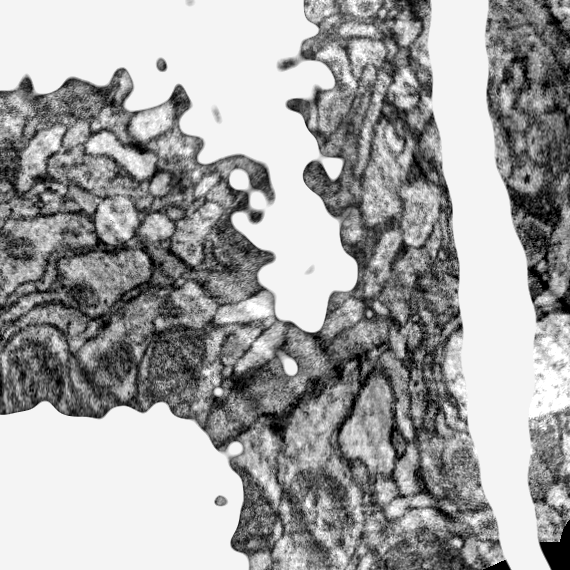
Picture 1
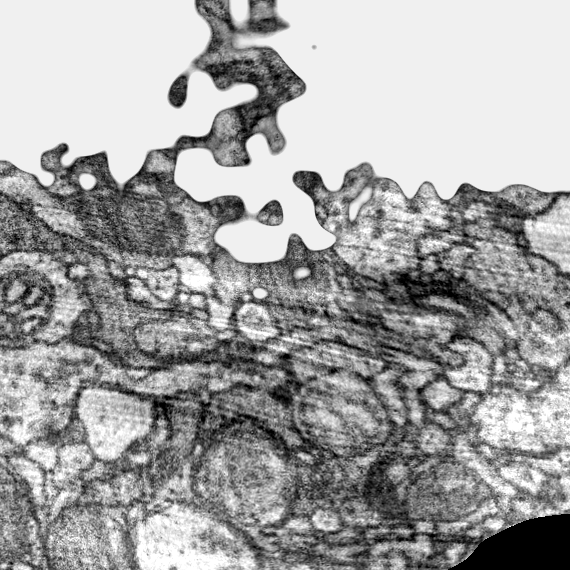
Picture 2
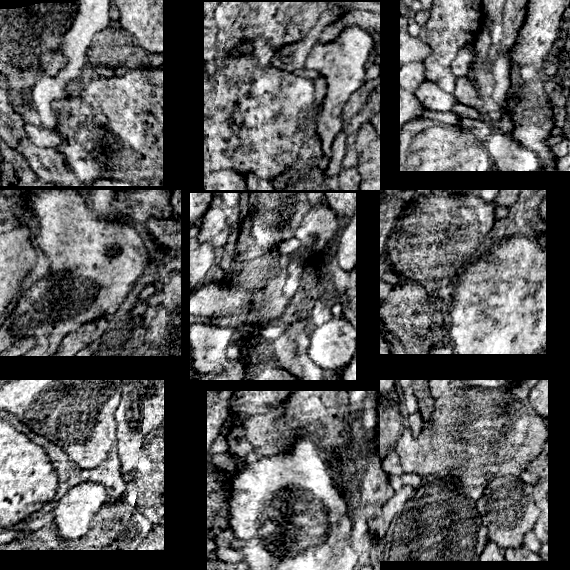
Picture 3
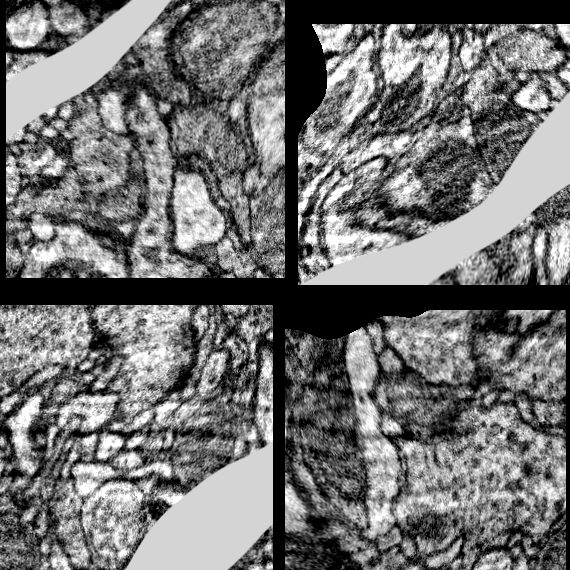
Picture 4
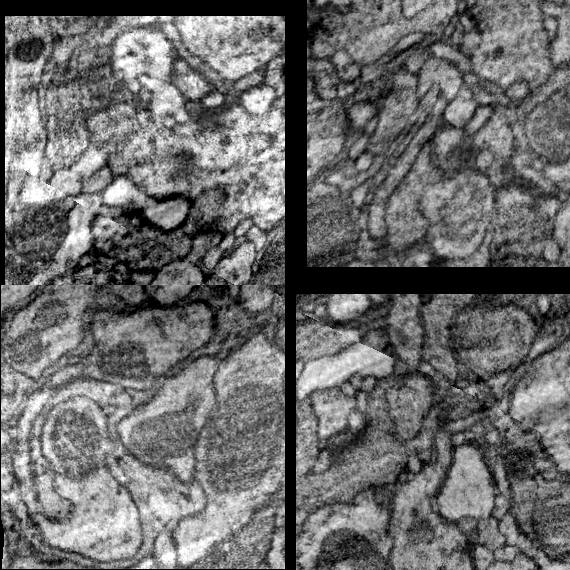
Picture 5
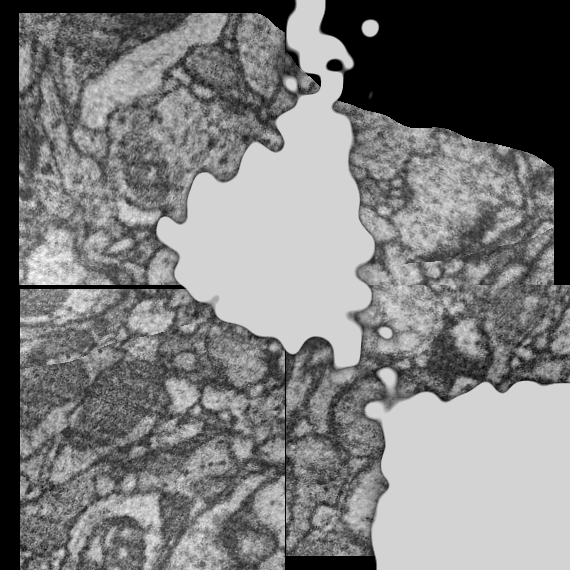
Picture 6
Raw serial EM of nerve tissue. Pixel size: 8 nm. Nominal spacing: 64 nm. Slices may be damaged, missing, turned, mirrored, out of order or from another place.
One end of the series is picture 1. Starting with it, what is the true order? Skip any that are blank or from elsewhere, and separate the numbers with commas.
1, 5, 2, 4, 6, 3

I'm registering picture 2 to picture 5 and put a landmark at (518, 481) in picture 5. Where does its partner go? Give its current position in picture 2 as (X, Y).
(119, 488)

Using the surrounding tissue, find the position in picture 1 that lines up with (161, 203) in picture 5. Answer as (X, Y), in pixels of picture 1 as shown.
(130, 159)

